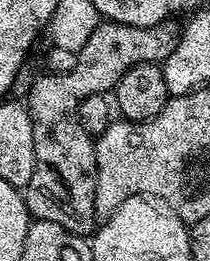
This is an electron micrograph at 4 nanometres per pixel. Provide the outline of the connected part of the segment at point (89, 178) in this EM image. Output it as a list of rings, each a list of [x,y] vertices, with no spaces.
[[[171,18],[160,22],[156,26],[128,26],[113,22],[99,23],[96,30],[84,42],[82,49],[78,51],[76,66],[72,66],[70,72],[64,74],[42,74],[42,77],[30,88],[30,100],[28,107],[32,118],[32,142],[36,146],[36,170],[32,174],[32,182],[24,199],[27,208],[35,217],[54,220],[56,226],[64,226],[64,230],[74,233],[76,236],[85,237],[93,233],[96,228],[94,217],[94,199],[96,198],[96,150],[95,141],[80,126],[78,121],[78,107],[84,98],[101,92],[109,93],[117,88],[120,78],[132,70],[137,64],[161,65],[176,50],[176,42],[180,35],[180,24],[177,19]]]

